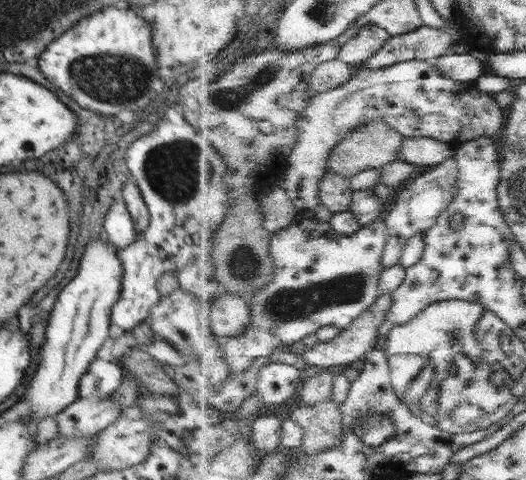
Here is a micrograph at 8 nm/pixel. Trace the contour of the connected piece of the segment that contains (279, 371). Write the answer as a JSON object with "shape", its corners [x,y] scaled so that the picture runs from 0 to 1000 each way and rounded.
{"shape":[[[517,752],[494,771],[487,815],[504,844],[538,844],[570,810],[568,798],[568,760]]]}

